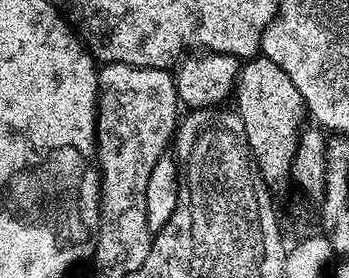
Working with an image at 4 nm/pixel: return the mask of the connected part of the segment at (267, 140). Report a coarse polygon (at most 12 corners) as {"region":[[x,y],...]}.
{"region":[[269,57],[245,60],[235,112],[269,187],[288,181],[306,110]]}

